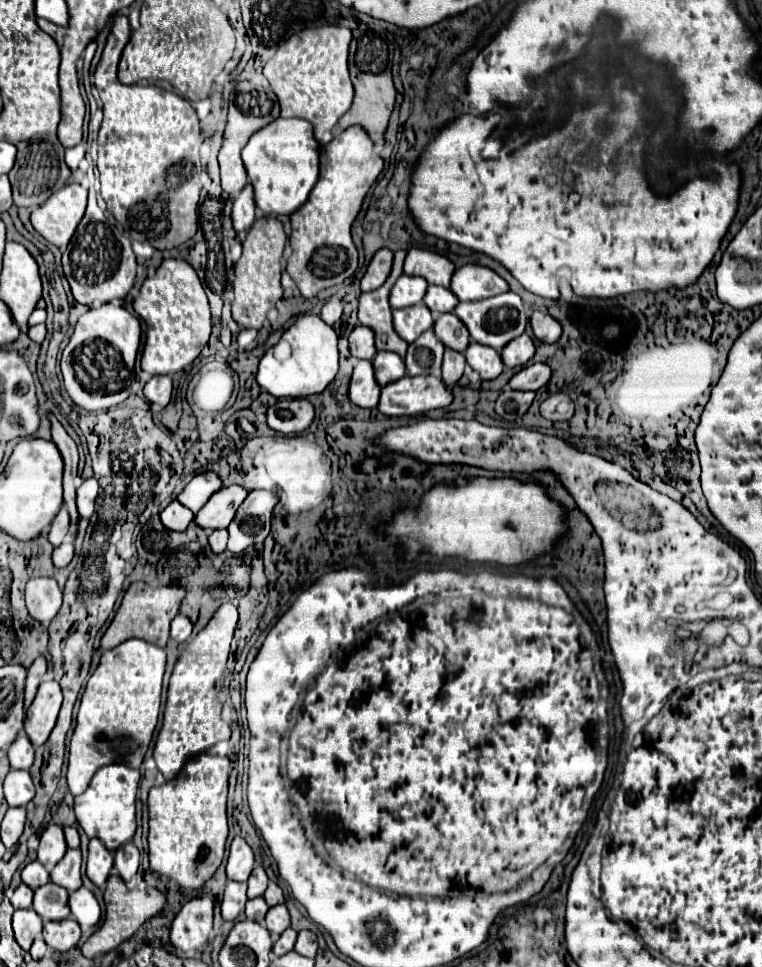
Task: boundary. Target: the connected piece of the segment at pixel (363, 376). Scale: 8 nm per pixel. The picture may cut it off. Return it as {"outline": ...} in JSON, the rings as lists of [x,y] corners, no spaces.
{"outline":[[[357,361],[351,385],[349,385],[349,399],[359,407],[375,407],[379,401],[381,387],[373,377],[371,361]]]}

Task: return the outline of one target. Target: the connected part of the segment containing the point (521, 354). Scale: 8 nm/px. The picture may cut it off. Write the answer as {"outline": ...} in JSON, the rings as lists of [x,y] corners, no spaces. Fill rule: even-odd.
{"outline":[[[523,333],[519,335],[519,339],[513,339],[511,343],[507,343],[507,347],[503,347],[501,357],[507,367],[523,367],[533,357],[533,353],[535,353],[533,341],[527,333]]]}

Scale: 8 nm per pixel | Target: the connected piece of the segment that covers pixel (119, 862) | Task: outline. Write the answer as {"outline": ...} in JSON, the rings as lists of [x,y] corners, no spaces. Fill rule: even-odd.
{"outline":[[[127,843],[127,847],[119,847],[115,851],[115,869],[121,875],[121,879],[129,881],[139,867],[139,849],[133,843]]]}

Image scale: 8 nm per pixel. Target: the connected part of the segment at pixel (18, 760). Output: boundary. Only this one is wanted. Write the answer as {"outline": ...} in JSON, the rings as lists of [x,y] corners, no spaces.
{"outline":[[[21,733],[9,747],[11,769],[29,769],[33,765],[33,753],[35,753],[35,747],[31,745],[29,737]]]}

